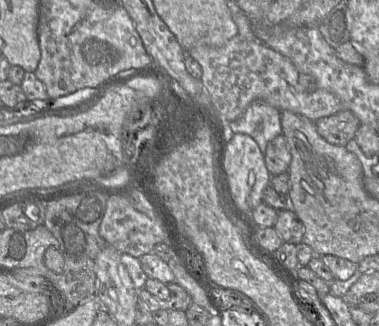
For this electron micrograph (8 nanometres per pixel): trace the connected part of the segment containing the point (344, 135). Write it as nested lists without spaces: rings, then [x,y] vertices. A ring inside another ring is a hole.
[[[343,110],[314,122],[321,137],[329,143],[340,146],[346,146],[354,139],[360,126],[359,119],[350,110]]]

